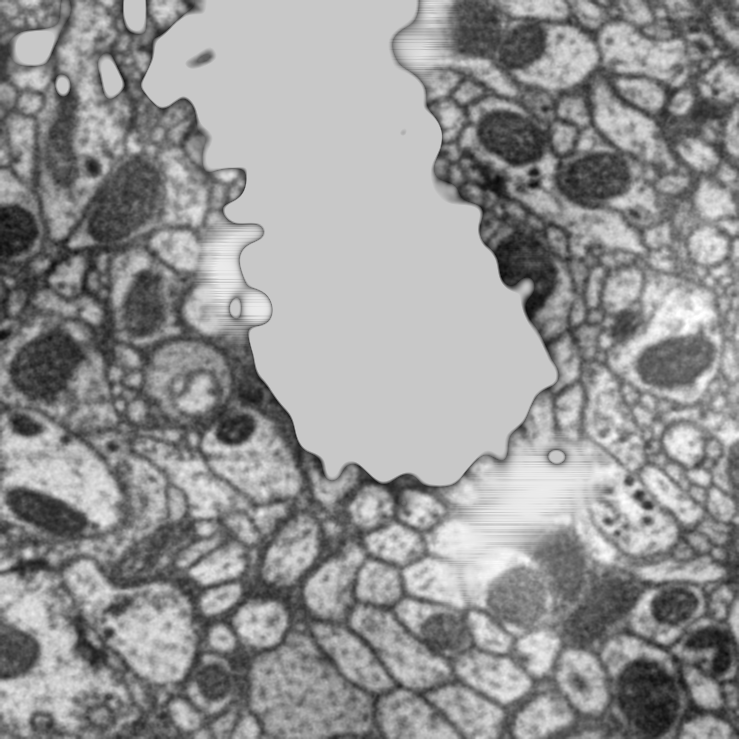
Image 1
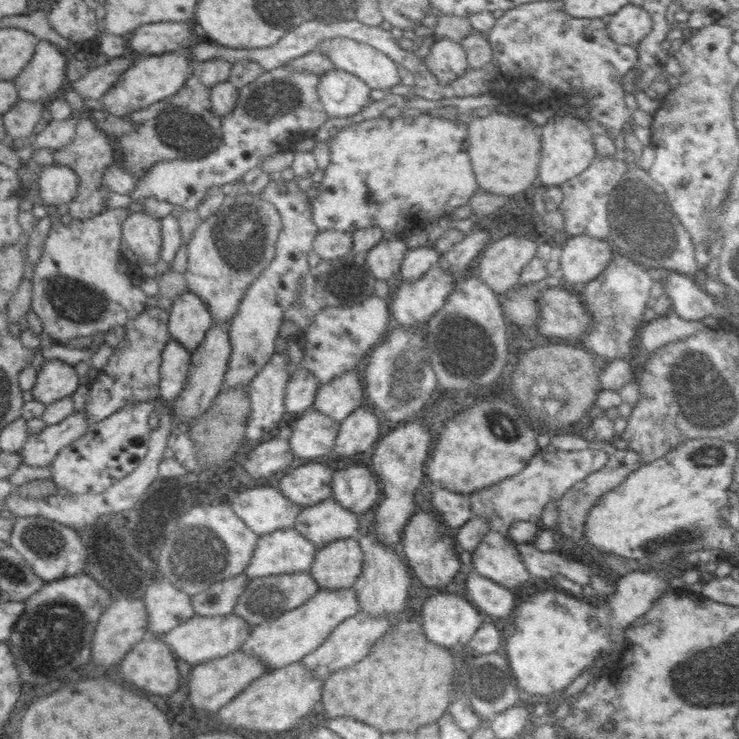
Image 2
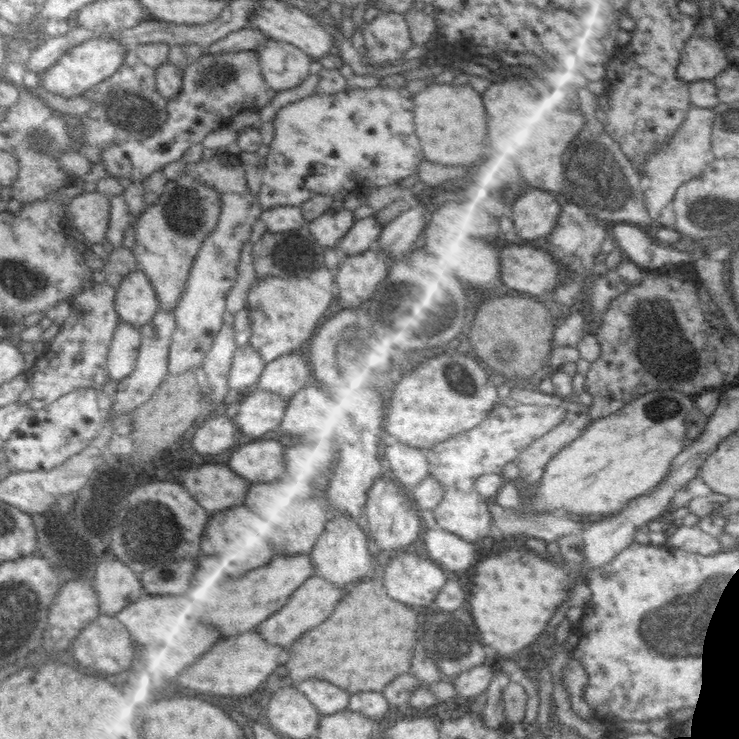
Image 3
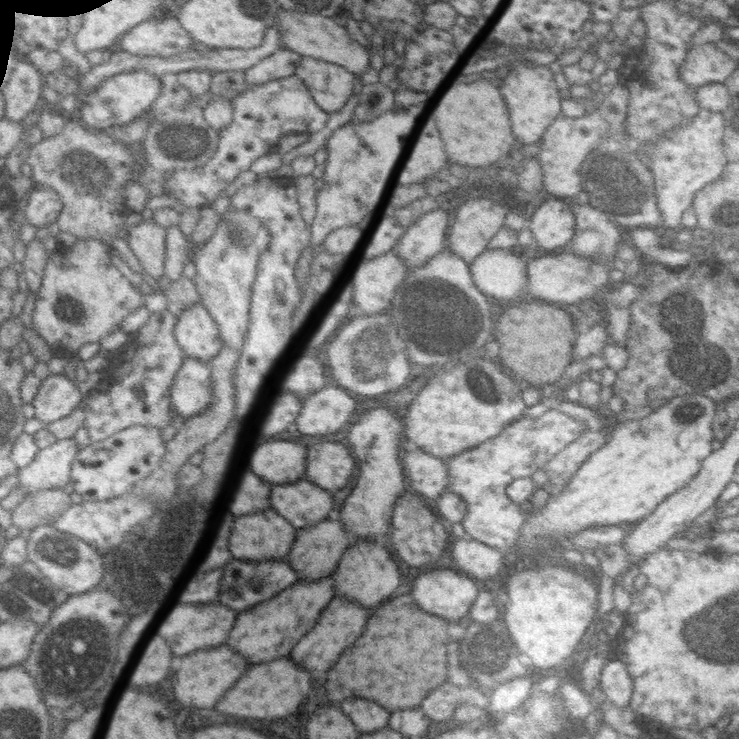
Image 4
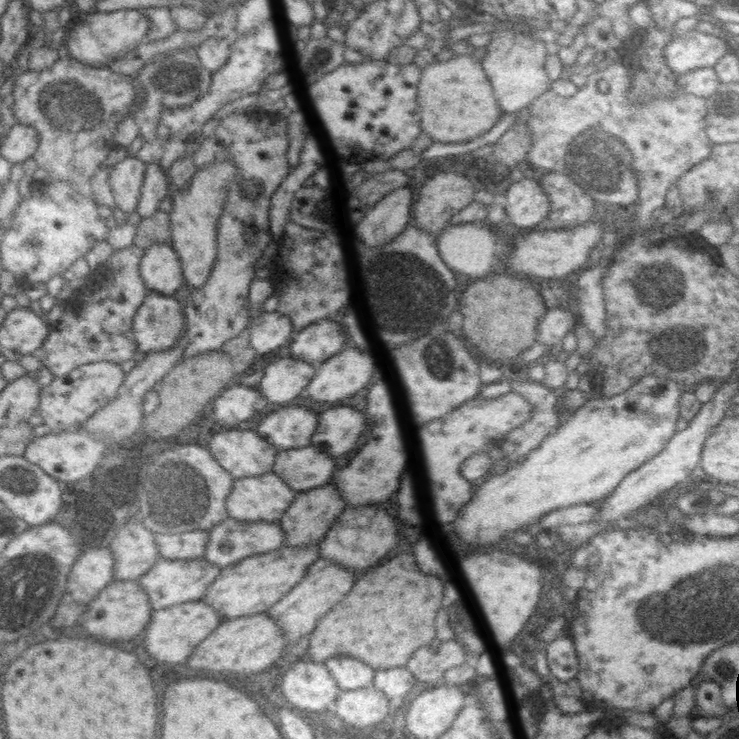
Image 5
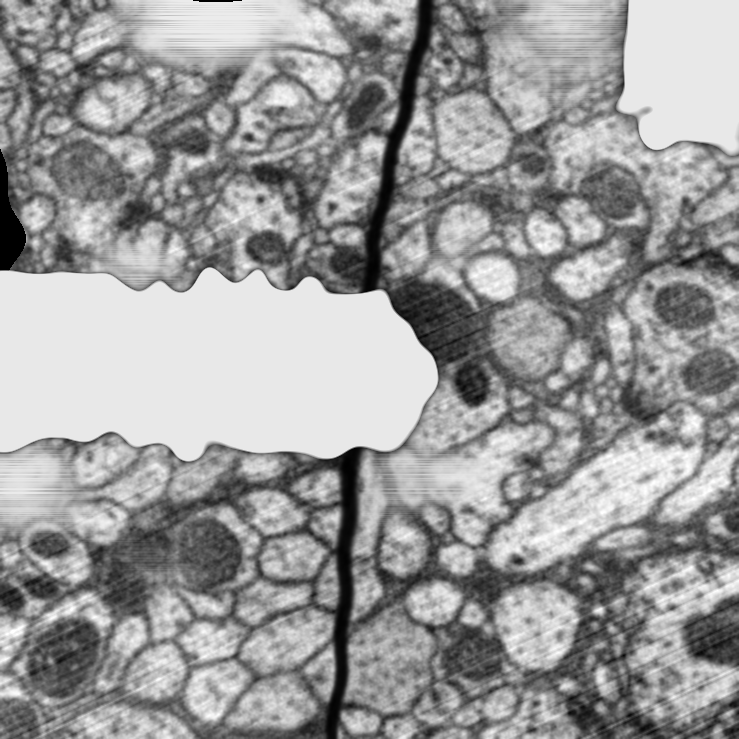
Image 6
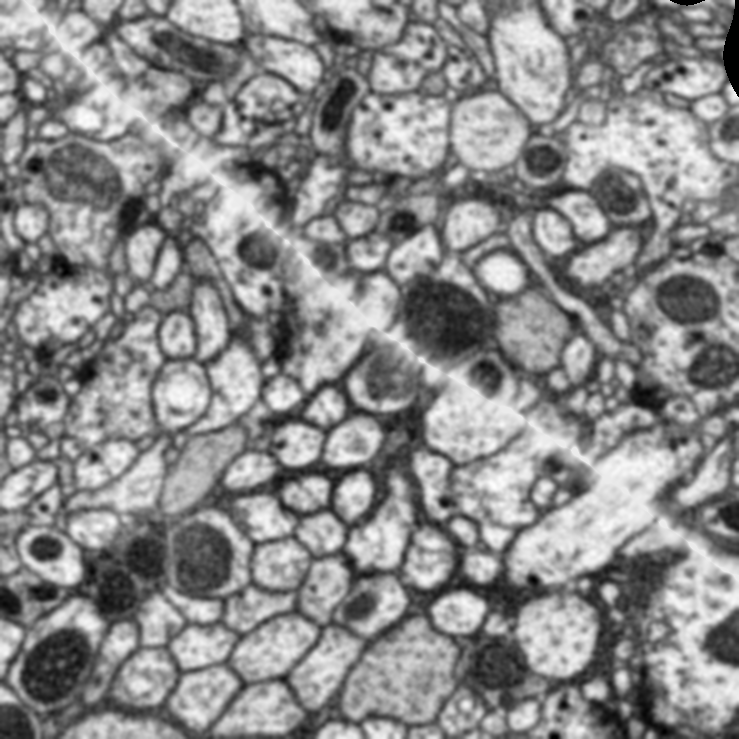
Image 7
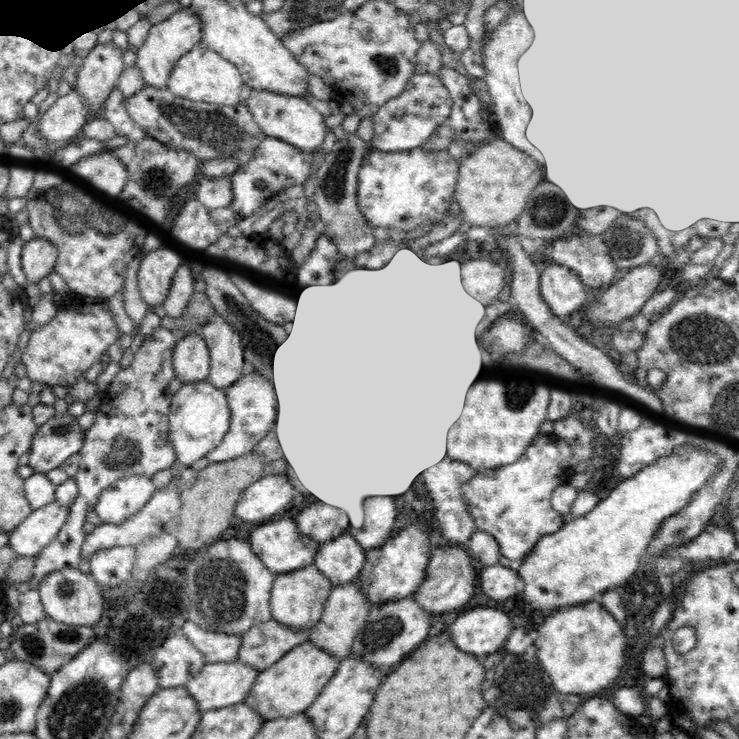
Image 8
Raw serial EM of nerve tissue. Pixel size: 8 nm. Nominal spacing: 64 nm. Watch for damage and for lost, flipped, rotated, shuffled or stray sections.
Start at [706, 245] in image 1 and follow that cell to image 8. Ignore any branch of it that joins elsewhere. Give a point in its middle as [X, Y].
[39, 257]

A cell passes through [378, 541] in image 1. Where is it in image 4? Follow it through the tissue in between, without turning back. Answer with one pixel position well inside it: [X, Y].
[305, 503]

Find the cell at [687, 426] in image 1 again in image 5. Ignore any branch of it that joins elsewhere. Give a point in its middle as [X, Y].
[22, 332]

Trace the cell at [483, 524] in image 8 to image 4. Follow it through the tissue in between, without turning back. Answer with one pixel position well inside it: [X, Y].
[480, 475]

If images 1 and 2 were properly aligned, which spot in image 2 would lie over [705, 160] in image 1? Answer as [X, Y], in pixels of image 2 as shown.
[77, 94]

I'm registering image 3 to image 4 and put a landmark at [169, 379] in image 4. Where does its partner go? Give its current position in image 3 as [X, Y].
[104, 349]

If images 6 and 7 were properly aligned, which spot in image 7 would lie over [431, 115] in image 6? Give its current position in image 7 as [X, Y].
[445, 113]

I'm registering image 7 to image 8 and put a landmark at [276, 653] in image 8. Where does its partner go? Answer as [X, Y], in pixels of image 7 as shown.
[252, 621]

